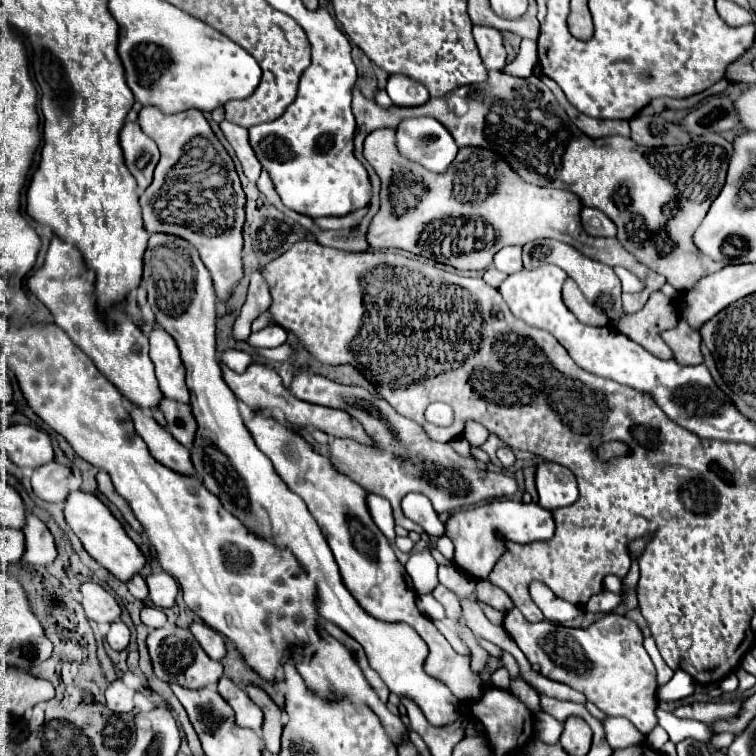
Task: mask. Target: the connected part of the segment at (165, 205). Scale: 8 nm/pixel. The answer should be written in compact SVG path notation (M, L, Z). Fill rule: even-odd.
M143 107L137 123L161 151L153 183L141 195L147 231L171 231L171 235L189 239L189 243L199 249L203 263L211 271L217 297L227 301L233 293L233 287L243 277L241 251L245 193L233 159L211 131L205 115L197 109L181 111L177 115L163 115L157 111L157 107ZM227 179L231 181L231 189L225 189Z

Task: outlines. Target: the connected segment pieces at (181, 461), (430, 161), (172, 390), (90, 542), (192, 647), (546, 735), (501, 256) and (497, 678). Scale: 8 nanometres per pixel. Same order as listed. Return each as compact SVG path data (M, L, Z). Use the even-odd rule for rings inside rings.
M131 405L131 419L135 423L135 431L143 437L151 455L159 463L163 463L165 467L173 469L179 475L195 475L189 449L183 447L179 441L175 441L167 429L163 429L155 419L151 419L145 411L133 405Z
M415 117L415 119L401 121L401 125L397 127L397 147L407 159L413 159L415 163L421 163L423 167L429 167L429 171L437 171L437 173L445 171L457 155L455 139L433 117Z
M161 327L153 329L149 335L151 361L155 363L155 377L167 399L177 399L189 403L189 391L185 385L185 367L179 357L177 343Z
M85 491L69 493L69 497L65 501L65 519L67 519L67 525L71 527L71 531L81 539L85 551L97 563L101 563L107 571L111 571L117 579L129 581L135 573L139 573L143 569L145 555L141 553L141 549L125 533L123 525L113 517L109 507L97 495L85 493Z
M181 627L155 629L147 637L147 647L149 647L155 675L163 681L177 683L189 689L199 689L199 687L217 687L223 675L223 665L213 661L209 655L205 655L205 651L201 649L201 645L197 643L197 639L189 629L181 629Z
M545 711L535 713L535 737L543 743L559 743L559 735L563 731L563 723L551 717Z
M503 247L497 255L495 255L495 261L493 261L495 269L499 271L505 271L505 273L517 273L523 269L523 263L521 263L521 247Z
M499 667L493 675L491 675L491 679L493 679L493 685L495 687L499 687L499 689L507 689L509 687L509 673L507 673L507 669L505 667Z

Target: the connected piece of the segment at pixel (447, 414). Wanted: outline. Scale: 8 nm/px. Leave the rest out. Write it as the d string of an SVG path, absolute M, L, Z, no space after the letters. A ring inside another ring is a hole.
M432 403L425 411L425 418L434 424L448 424L449 426L453 422L453 411L445 403Z

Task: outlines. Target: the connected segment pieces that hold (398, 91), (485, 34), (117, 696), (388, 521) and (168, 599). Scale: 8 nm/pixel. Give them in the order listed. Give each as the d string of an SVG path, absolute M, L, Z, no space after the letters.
M389 75L385 91L391 97L391 101L399 107L415 107L427 103L429 99L427 89L407 75Z
M475 25L473 27L473 37L479 47L483 65L487 69L503 69L507 63L507 53L503 47L503 37L501 31L485 25Z
M117 679L117 681L113 681L109 687L107 687L107 691L105 691L105 699L107 699L107 707L111 709L111 711L115 711L115 713L119 713L119 711L131 711L133 709L133 689L129 689L121 679Z
M371 493L367 497L367 505L369 505L369 511L371 511L377 527L383 531L385 537L389 537L393 541L395 539L395 523L393 523L393 511L391 511L389 501Z
M161 571L161 573L151 573L147 577L147 585L149 585L149 599L157 605L157 607L173 607L175 603L175 597L177 597L177 581Z

